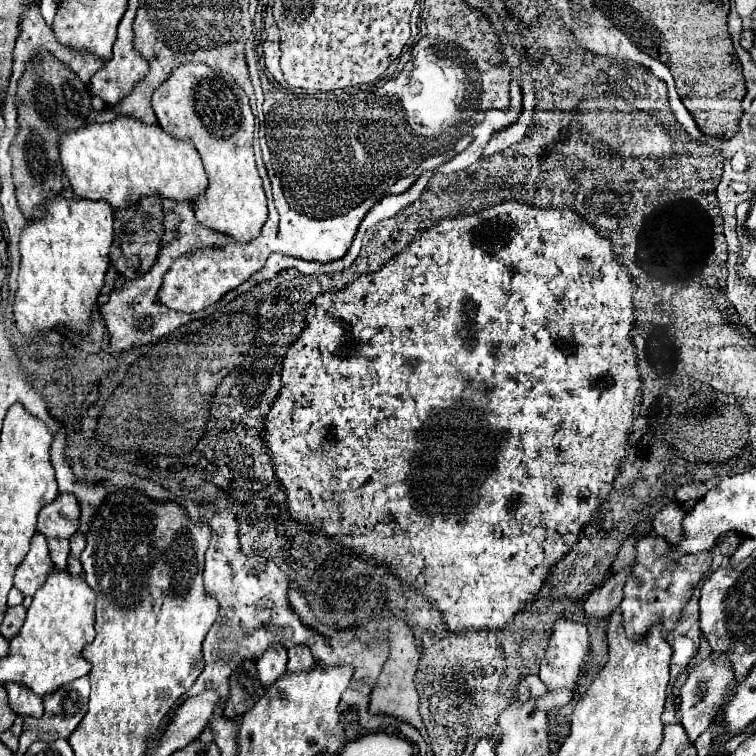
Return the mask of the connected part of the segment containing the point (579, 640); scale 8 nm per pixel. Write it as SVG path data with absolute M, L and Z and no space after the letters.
M560 616L552 626L552 636L540 662L542 682L554 688L576 688L576 676L588 650L588 630L582 622Z

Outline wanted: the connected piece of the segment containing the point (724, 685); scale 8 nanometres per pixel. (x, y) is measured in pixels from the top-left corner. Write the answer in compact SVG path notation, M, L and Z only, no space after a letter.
M708 654L696 668L690 670L686 684L680 688L680 724L690 736L690 742L696 742L696 738L708 730L720 710L720 706L726 702L728 688L734 684L734 672L732 664L724 654Z

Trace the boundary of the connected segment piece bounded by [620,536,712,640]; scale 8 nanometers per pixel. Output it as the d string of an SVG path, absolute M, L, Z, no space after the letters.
M644 536L636 544L636 560L632 574L624 586L624 600L620 604L624 616L626 636L632 640L642 640L650 626L658 620L664 620L664 634L672 632L676 622L680 620L682 606L692 596L692 590L700 582L700 578L710 570L710 552L686 554L678 562L670 562L664 558L668 550L668 542L660 536Z

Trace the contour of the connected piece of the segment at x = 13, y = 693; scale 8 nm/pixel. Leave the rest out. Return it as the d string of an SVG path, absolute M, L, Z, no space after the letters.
M4 684L8 698L10 698L10 706L14 708L14 712L22 714L22 716L42 716L44 708L42 708L42 698L34 696L34 692L30 692L30 688L22 688L22 684Z

